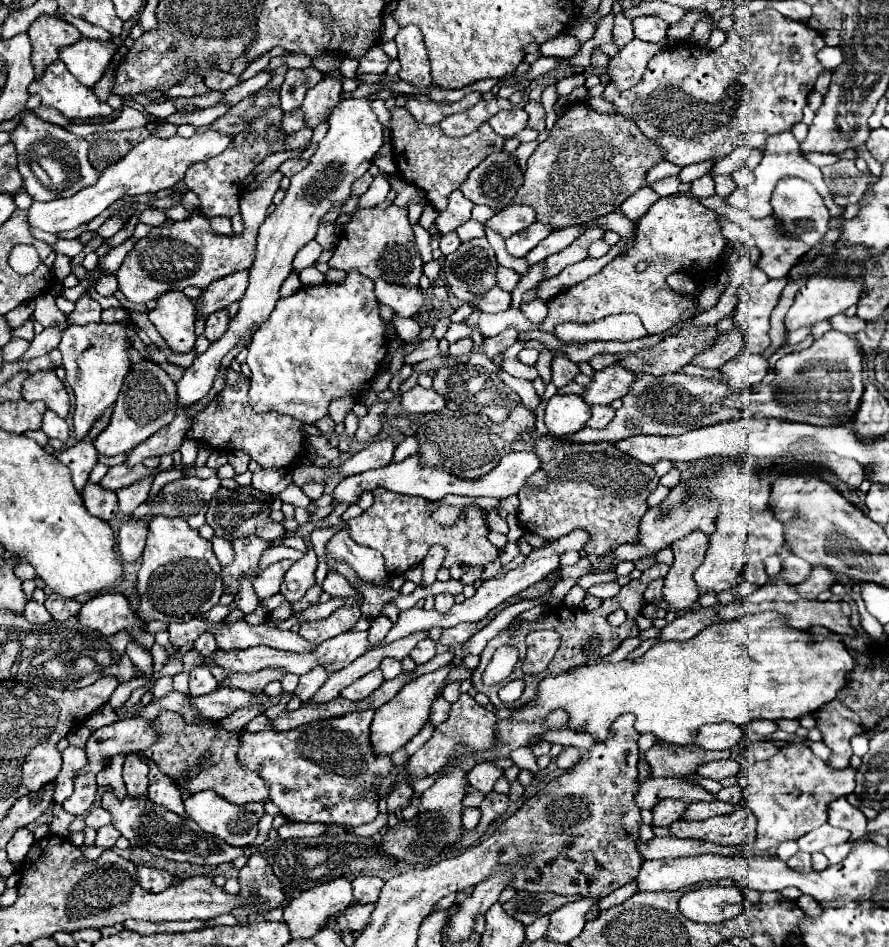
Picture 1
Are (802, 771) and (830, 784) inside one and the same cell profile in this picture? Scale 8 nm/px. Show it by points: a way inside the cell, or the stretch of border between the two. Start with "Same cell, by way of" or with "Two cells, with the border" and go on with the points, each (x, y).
Same cell, by way of (818, 771)

